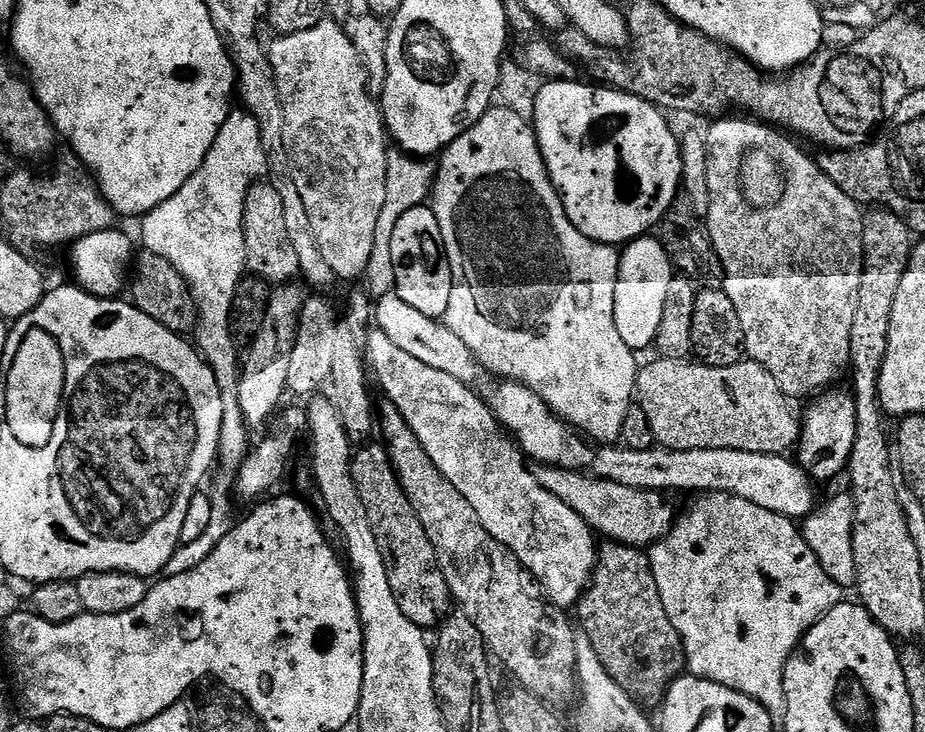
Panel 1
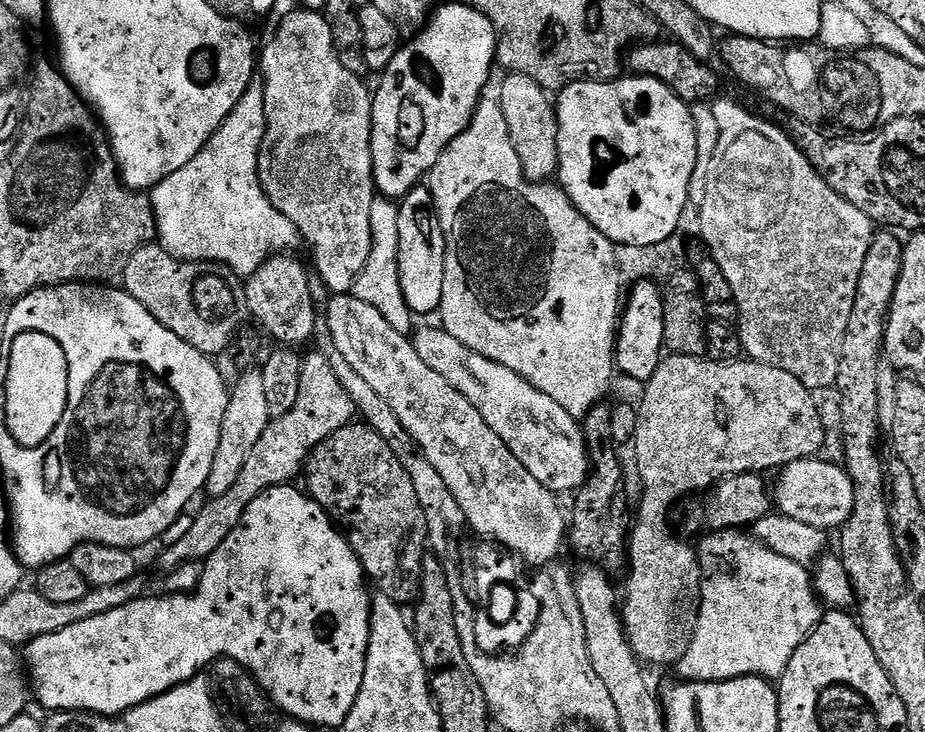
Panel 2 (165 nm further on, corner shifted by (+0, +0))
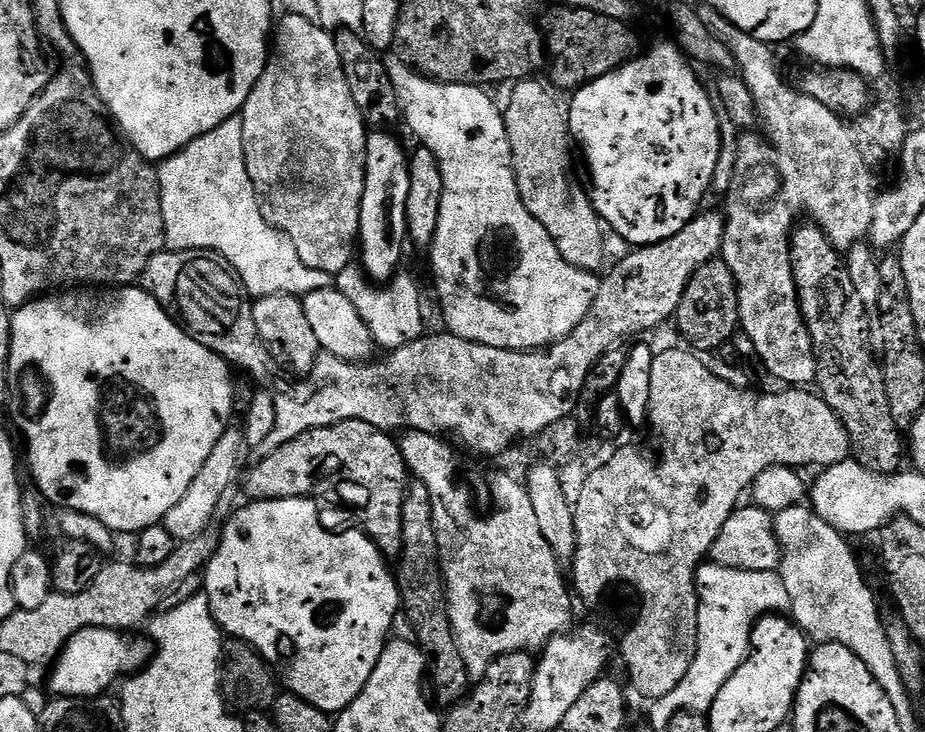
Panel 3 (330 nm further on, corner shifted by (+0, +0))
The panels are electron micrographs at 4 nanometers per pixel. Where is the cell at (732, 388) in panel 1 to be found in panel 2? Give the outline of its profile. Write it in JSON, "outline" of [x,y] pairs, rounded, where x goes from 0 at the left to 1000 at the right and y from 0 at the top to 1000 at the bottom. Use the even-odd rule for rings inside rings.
{"outline":[[[723,485],[715,490],[711,505],[695,526],[696,542],[690,546],[690,561],[692,575],[688,589],[685,613],[688,612],[688,645],[692,649],[692,661],[696,665],[696,673],[692,678],[692,695],[686,695],[685,709],[682,712],[681,731],[678,736],[677,780],[679,779],[679,794],[672,803],[672,846],[675,863],[679,869],[680,880],[689,900],[697,908],[702,907],[726,907],[734,908],[735,900],[746,888],[746,877],[750,877],[750,861],[755,855],[757,843],[757,818],[761,805],[763,788],[757,777],[757,761],[754,750],[744,743],[738,743],[733,734],[726,728],[726,716],[722,712],[722,704],[726,699],[726,693],[734,686],[738,678],[744,678],[747,672],[761,675],[771,664],[784,656],[786,650],[797,650],[803,645],[816,645],[818,648],[830,648],[834,639],[845,642],[854,631],[864,628],[877,628],[888,622],[886,611],[891,607],[891,574],[886,570],[886,557],[882,553],[879,531],[867,527],[858,511],[850,511],[850,505],[841,505],[831,497],[821,497],[818,492],[808,489],[797,489],[790,495],[772,492],[769,489],[758,489],[755,486],[732,486]]]}

